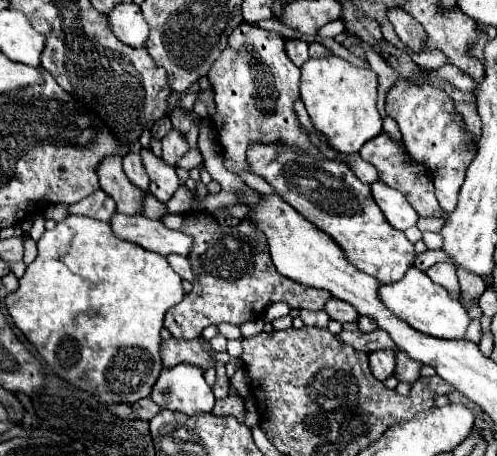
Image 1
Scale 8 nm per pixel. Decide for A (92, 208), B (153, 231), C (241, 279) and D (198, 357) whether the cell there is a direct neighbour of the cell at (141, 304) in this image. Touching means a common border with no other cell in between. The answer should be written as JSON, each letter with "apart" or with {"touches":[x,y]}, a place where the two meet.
{"A":{"touches":[89,216]},"B":{"touches":[134,242]},"C":{"touches":[170,308]},"D":{"touches":[160,354]}}

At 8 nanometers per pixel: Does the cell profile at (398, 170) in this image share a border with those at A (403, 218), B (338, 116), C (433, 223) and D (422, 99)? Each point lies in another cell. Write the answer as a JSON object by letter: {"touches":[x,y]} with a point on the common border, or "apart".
{"A":{"touches":[403,194]},"B":{"touches":[369,140]},"C":{"touches":[431,216]},"D":{"touches":[426,173]}}

